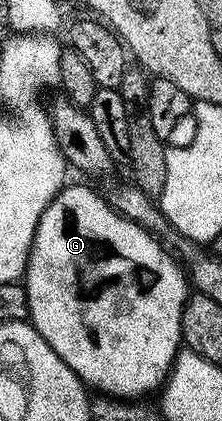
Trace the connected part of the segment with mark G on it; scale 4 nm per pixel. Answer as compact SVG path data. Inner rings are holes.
M66 183L57 193L57 197L43 210L33 235L33 244L29 248L29 261L25 267L23 283L29 303L29 320L33 329L45 339L47 346L51 346L51 350L55 350L55 354L59 354L59 358L63 358L63 362L67 362L67 366L71 366L71 370L75 370L75 374L94 393L97 391L97 394L104 394L106 397L116 398L122 402L133 402L136 401L133 400L136 396L145 396L148 392L153 391L156 393L169 379L173 362L179 356L177 347L180 349L183 344L181 315L183 306L191 295L191 285L187 279L187 273L175 259L172 251L158 237L133 220L128 220L126 216L116 212L106 197L100 196L95 189L88 188L85 184Z

